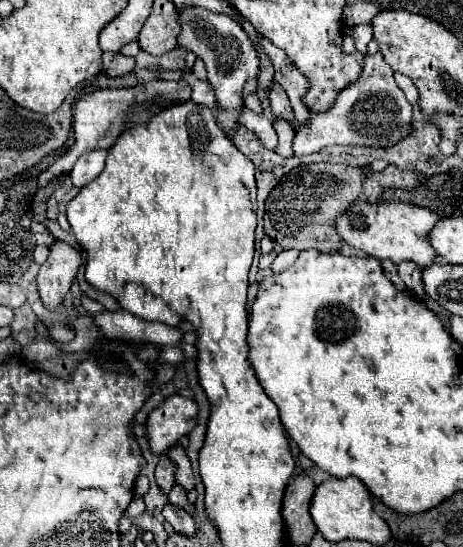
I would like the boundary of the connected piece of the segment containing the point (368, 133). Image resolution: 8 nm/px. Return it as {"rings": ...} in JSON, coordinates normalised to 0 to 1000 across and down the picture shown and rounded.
{"rings":[[[793,101],[784,137],[771,152],[758,152],[732,170],[719,199],[711,199],[706,207],[672,207],[672,221],[663,232],[637,232],[633,276],[637,283],[672,283],[706,265],[853,265],[883,243],[888,210],[888,188],[857,159],[849,130],[827,101]]]}

